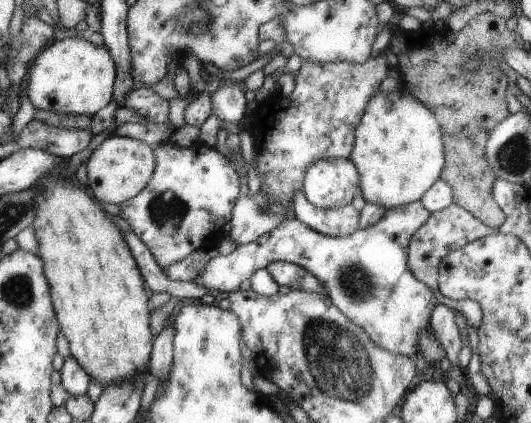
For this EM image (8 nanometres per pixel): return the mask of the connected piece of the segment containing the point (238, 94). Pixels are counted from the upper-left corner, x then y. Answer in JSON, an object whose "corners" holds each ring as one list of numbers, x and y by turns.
{"corners":[[227,79,210,94,211,113,217,116,220,124,223,121,237,124,240,118,247,117,244,91,236,81]]}

